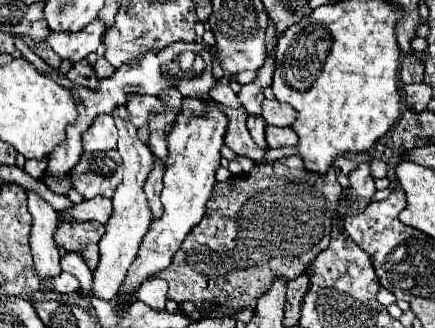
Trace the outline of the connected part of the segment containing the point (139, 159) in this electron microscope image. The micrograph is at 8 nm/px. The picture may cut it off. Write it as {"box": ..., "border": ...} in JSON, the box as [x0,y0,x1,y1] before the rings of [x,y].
{"box":[91,112,153,300],"border":[[[113,112],[111,114],[115,118],[115,124],[119,128],[119,144],[117,150],[123,158],[123,180],[117,184],[115,192],[113,192],[113,214],[111,220],[105,224],[107,232],[99,242],[99,264],[93,270],[93,284],[91,284],[91,296],[97,296],[101,300],[113,300],[119,292],[121,282],[127,276],[127,270],[131,266],[131,262],[137,256],[139,244],[145,236],[145,232],[149,230],[151,224],[151,208],[147,204],[145,192],[143,192],[143,184],[147,174],[153,168],[153,154],[151,150],[141,144],[141,140],[137,138],[137,128],[129,122],[129,114],[127,112]]]}

